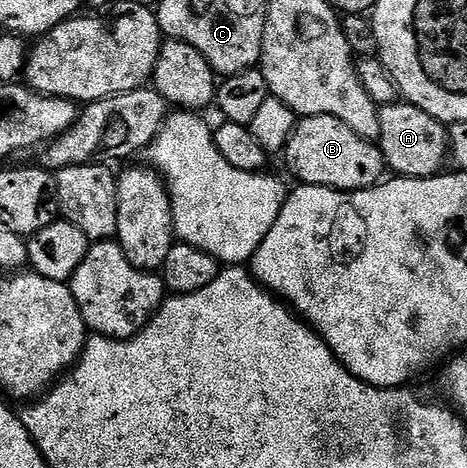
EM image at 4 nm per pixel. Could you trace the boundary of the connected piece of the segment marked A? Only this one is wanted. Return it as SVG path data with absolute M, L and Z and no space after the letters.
M400 102L384 104L379 110L381 134L378 146L383 152L383 163L391 168L396 177L412 176L415 180L426 180L429 176L438 176L444 171L443 163L449 160L447 147L447 128L439 120L434 120L425 110L417 106Z

